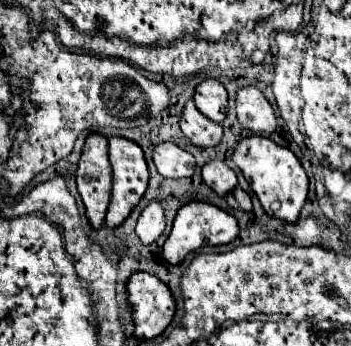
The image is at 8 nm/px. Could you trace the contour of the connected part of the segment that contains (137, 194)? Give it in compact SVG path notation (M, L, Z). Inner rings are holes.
M110 137L110 165L112 165L112 199L106 213L110 227L120 225L142 199L148 187L148 165L142 147L124 137Z

